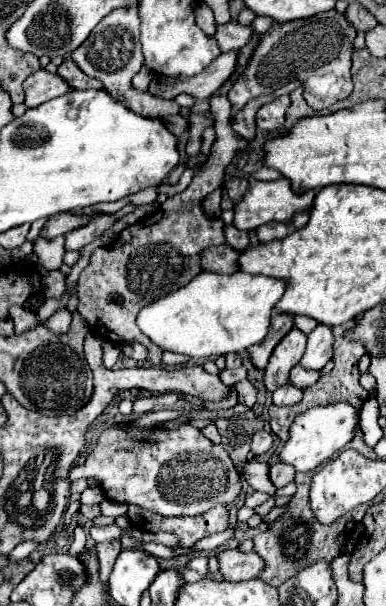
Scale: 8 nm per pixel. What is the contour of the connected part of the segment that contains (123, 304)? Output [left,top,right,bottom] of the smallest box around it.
[77,152,231,366]

